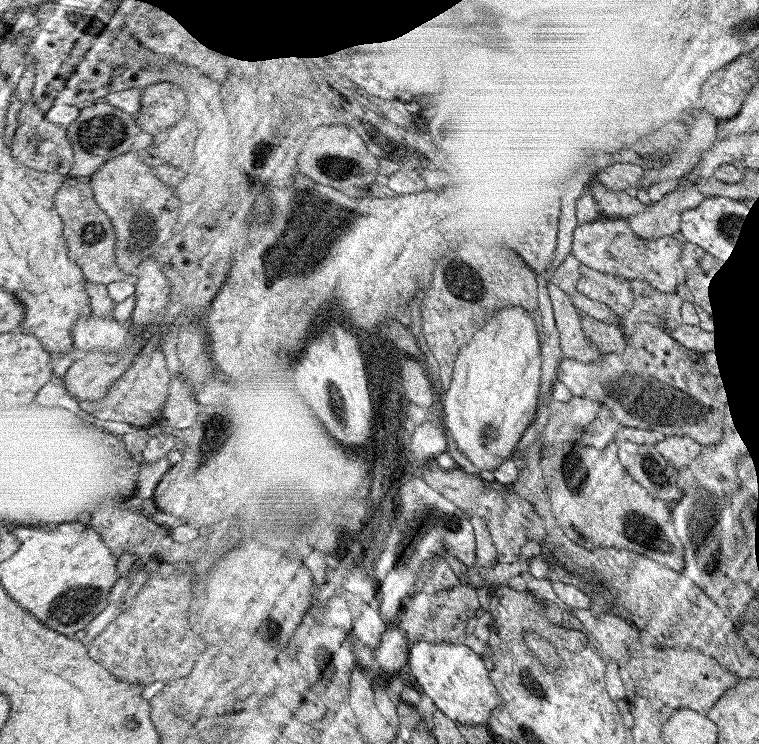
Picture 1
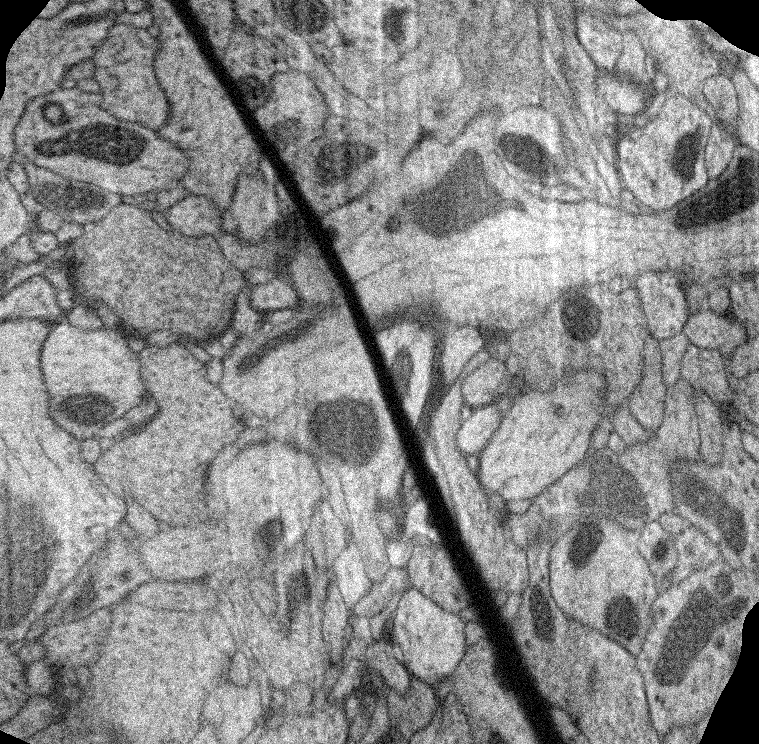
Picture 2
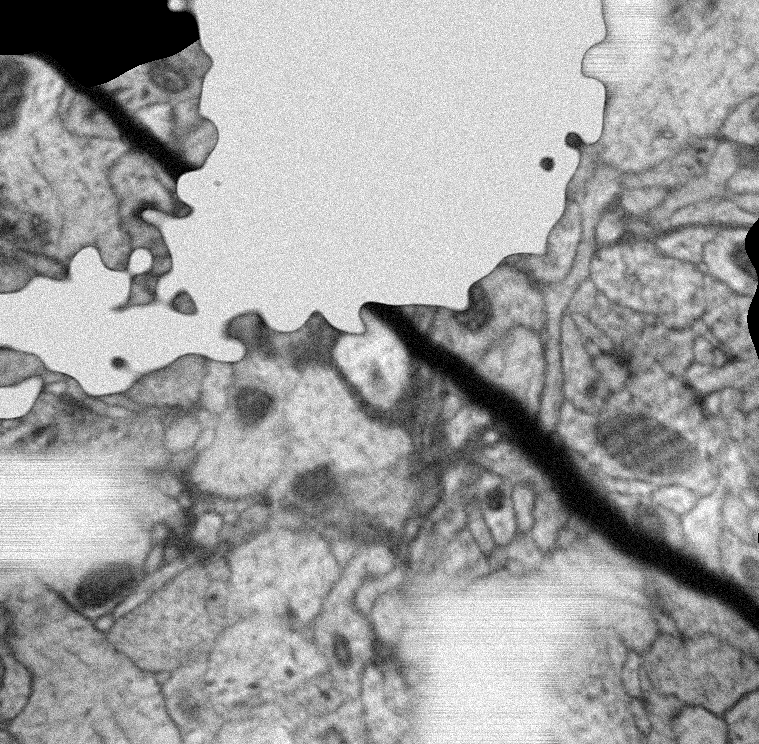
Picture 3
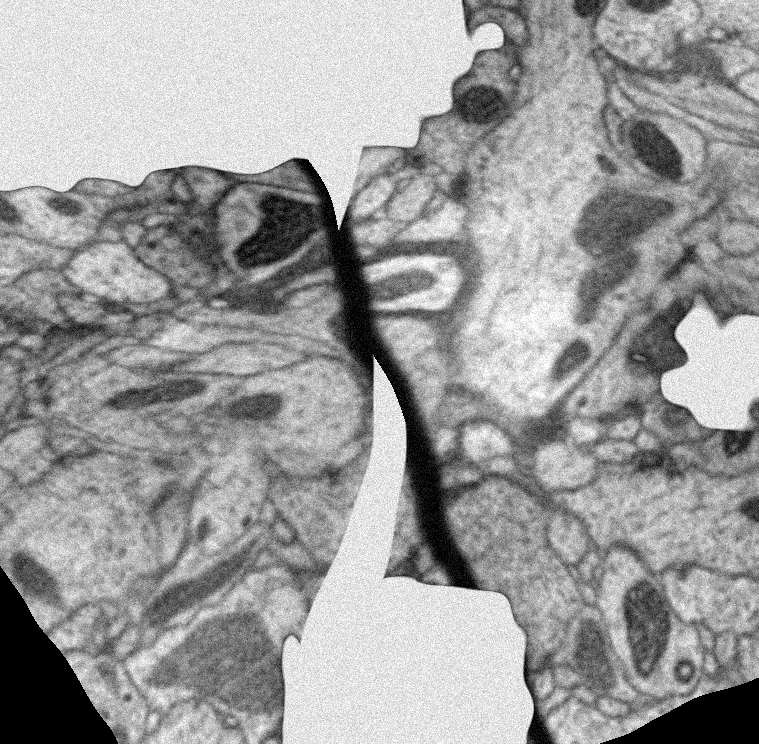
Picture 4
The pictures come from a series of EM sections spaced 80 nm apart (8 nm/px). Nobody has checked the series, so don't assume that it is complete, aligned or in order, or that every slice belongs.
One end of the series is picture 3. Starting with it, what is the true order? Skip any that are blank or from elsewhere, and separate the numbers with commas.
3, 1, 2, 4

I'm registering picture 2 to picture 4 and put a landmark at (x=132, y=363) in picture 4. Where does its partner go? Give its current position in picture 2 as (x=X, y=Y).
(x=329, y=624)

